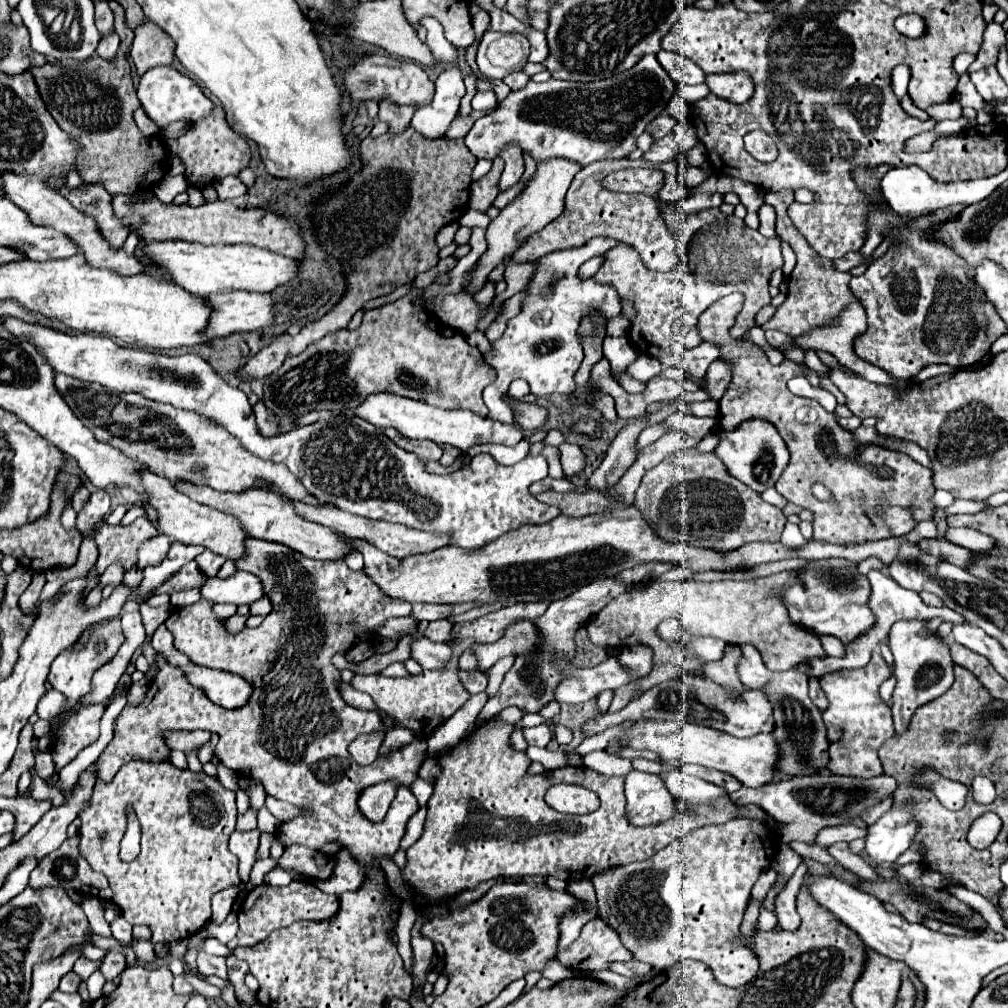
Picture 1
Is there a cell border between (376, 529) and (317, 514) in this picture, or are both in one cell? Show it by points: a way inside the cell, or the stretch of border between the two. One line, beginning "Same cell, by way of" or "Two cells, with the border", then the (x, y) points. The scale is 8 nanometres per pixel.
Same cell, by way of (347, 522)

